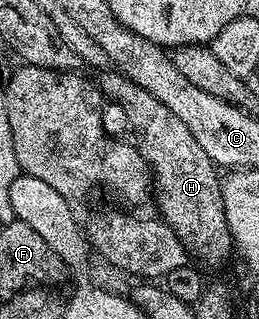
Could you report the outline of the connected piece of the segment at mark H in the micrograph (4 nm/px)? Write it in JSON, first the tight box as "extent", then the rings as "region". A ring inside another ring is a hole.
{"extent":[98,70,234,260],"region":[[[117,70],[99,73],[98,87],[105,97],[124,107],[124,116],[136,131],[134,143],[152,170],[154,200],[160,203],[159,215],[178,234],[189,253],[200,260],[228,260],[234,256],[230,226],[226,222],[224,189],[218,165],[202,150],[190,134],[186,122],[154,94],[142,90],[133,80]]]}

